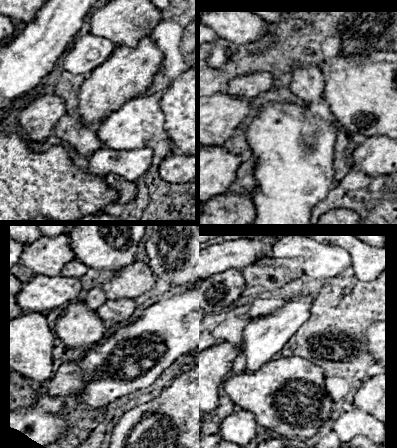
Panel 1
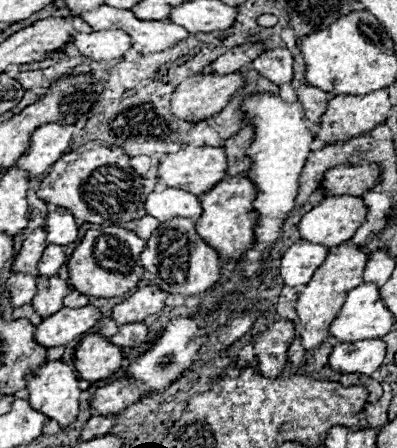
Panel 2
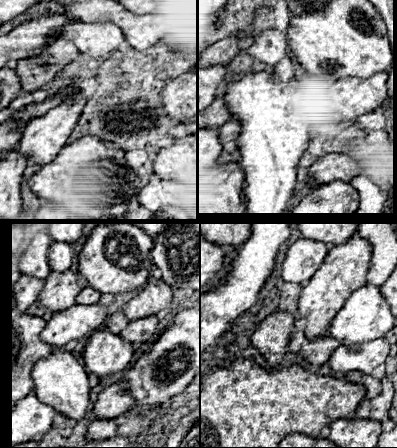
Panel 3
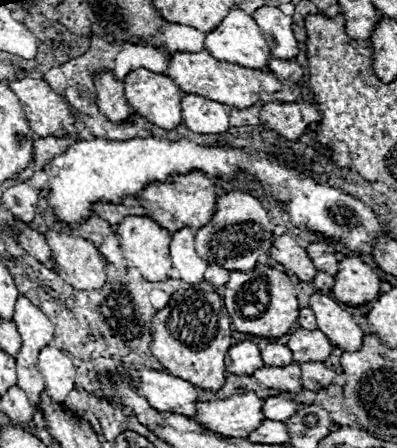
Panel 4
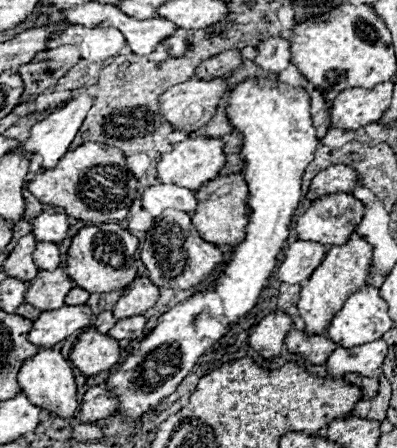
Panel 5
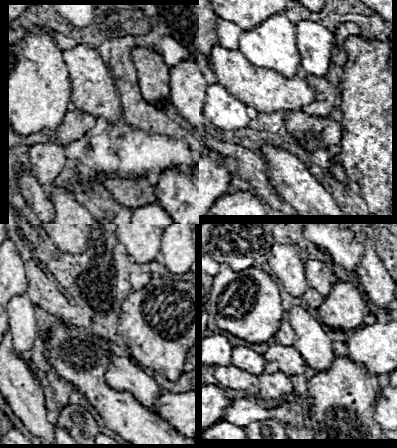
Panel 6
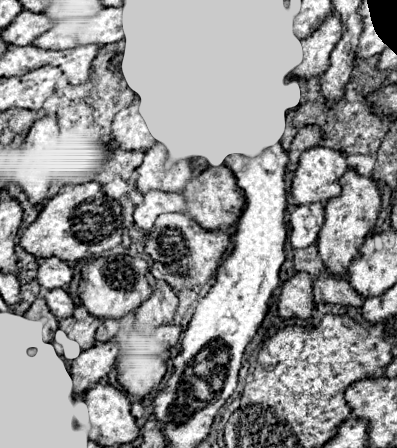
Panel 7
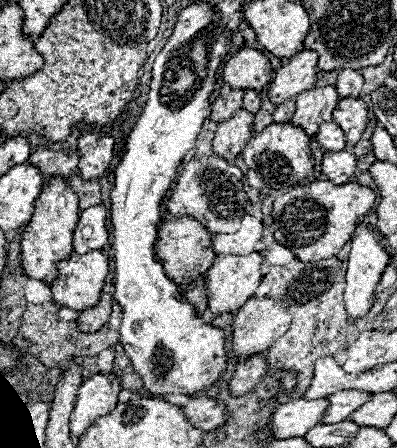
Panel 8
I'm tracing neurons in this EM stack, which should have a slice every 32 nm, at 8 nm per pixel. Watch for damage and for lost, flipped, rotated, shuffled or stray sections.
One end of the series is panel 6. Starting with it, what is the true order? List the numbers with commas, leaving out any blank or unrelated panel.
6, 2, 4, 3, 5, 1, 8, 7

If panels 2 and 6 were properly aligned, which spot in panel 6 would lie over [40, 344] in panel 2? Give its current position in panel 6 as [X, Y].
[331, 366]

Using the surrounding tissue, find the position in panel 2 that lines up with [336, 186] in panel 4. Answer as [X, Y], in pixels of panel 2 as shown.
[193, 366]

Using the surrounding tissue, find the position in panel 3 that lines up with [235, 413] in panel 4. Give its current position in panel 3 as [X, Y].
[4, 197]

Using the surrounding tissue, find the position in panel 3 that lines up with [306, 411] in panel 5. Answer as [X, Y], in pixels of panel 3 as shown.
[308, 409]

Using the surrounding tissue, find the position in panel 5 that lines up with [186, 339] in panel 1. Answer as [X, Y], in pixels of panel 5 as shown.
[201, 340]

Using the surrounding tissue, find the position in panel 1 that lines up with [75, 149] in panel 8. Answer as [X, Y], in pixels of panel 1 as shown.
[53, 128]

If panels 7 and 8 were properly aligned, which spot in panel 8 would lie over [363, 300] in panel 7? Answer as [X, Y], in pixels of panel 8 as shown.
[30, 158]

